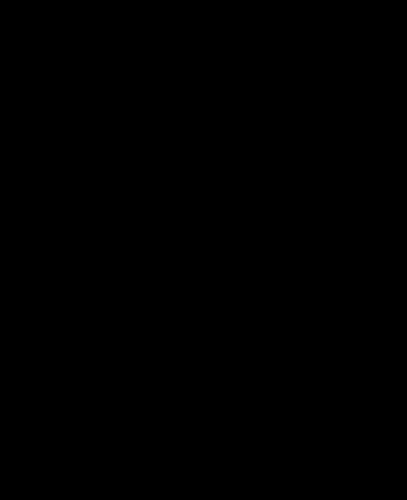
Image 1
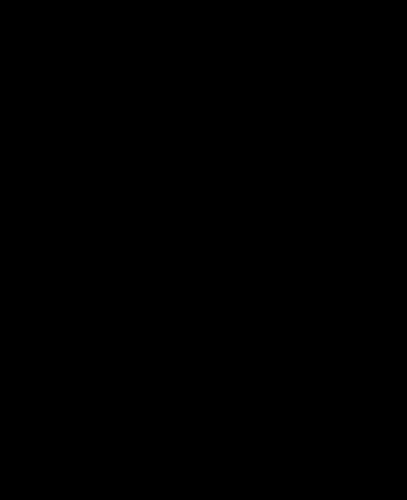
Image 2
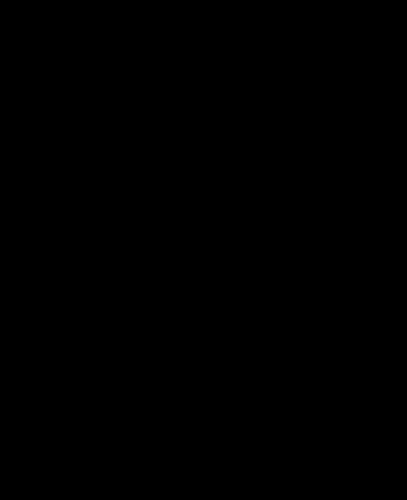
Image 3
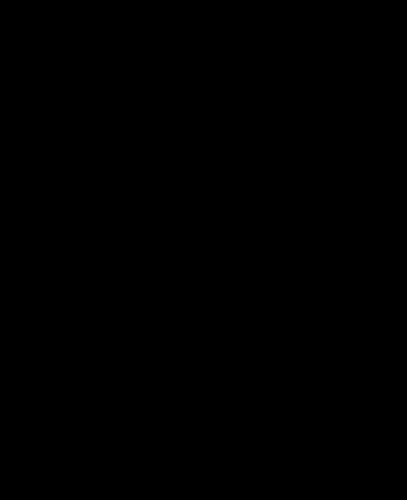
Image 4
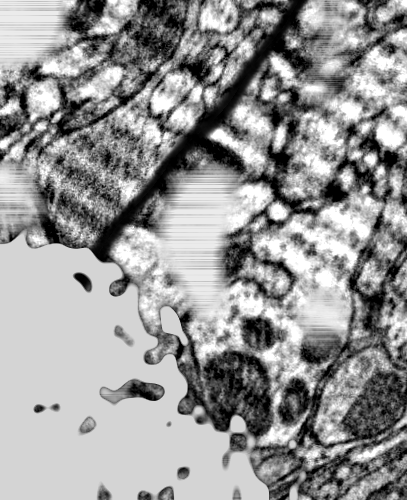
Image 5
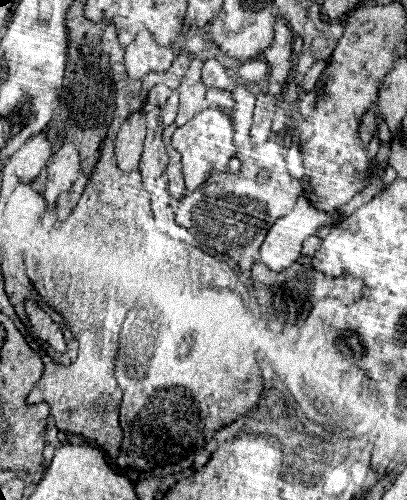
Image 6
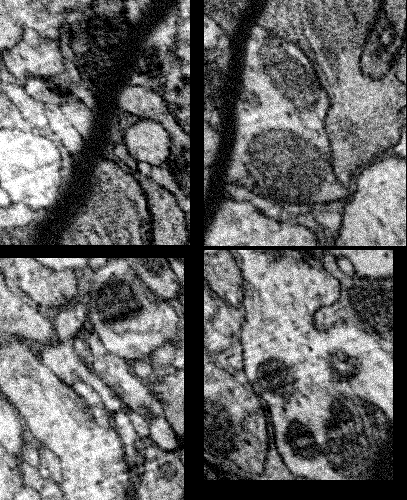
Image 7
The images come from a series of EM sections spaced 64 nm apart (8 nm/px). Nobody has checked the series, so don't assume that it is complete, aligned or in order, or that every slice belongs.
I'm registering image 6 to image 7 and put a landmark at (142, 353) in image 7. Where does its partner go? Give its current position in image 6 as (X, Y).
(249, 60)

